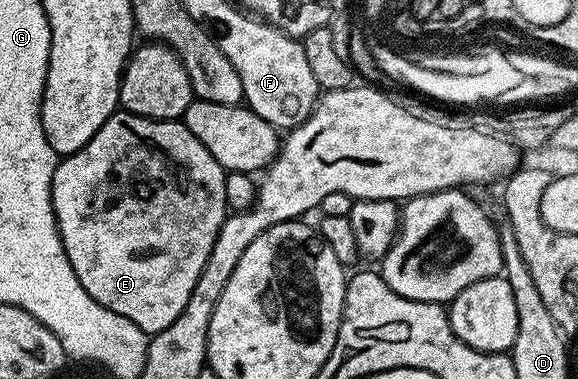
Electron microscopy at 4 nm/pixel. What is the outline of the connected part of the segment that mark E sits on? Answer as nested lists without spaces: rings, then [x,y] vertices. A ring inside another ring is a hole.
[[[117,111],[77,153],[69,153],[57,164],[52,180],[52,206],[56,222],[60,228],[60,238],[64,244],[66,255],[70,259],[70,267],[74,267],[74,275],[78,275],[78,283],[86,287],[86,295],[102,307],[114,311],[118,315],[126,315],[130,323],[134,323],[144,333],[155,335],[160,333],[174,319],[182,315],[182,307],[186,307],[186,299],[190,299],[190,291],[194,291],[194,283],[198,283],[198,275],[202,275],[202,267],[206,267],[206,259],[210,259],[210,251],[214,247],[214,239],[218,239],[218,231],[222,227],[229,212],[226,199],[226,183],[223,169],[206,151],[206,147],[184,126],[183,120],[155,121],[149,117],[139,117],[133,113]]]

